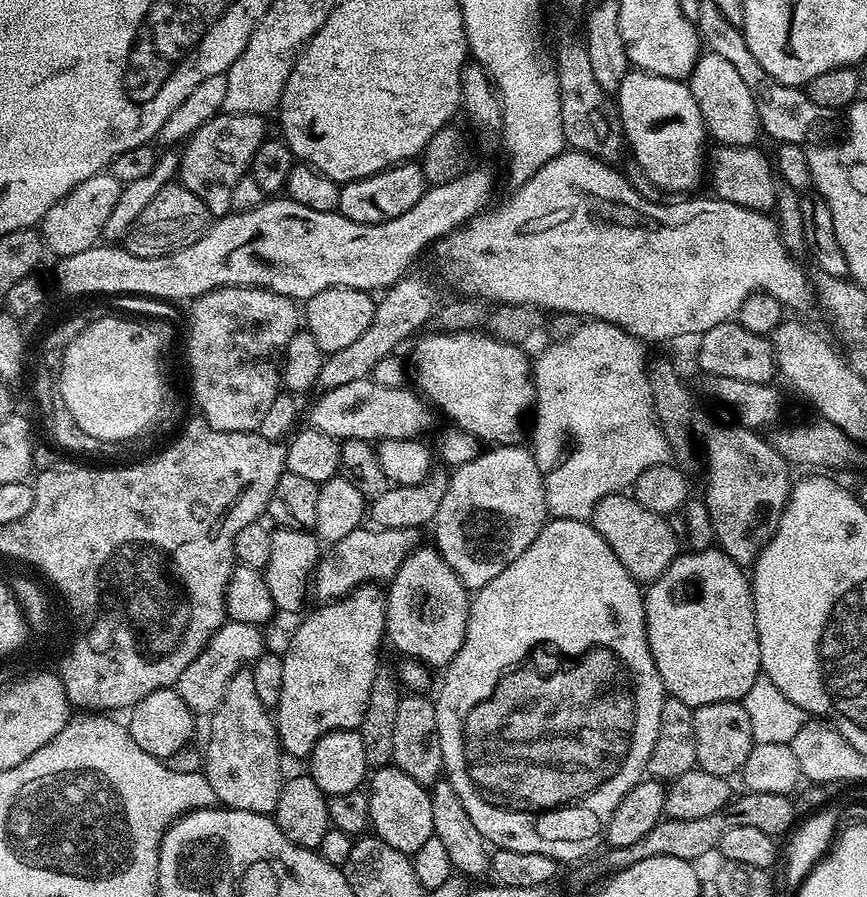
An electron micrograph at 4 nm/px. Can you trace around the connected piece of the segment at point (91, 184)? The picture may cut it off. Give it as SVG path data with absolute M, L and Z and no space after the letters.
M105 170L94 174L94 178L86 178L66 198L62 198L40 221L38 231L44 237L44 243L53 257L69 256L70 254L82 254L82 250L90 250L96 247L98 241L104 235L106 221L114 211L114 205L118 203L118 194L122 185L113 178L111 171Z

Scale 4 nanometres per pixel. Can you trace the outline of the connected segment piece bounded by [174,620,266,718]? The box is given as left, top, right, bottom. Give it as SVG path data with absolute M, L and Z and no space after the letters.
M228 620L210 638L210 642L206 642L198 658L194 658L194 662L182 670L174 687L182 702L186 702L197 717L204 718L212 713L222 702L222 694L226 694L226 686L230 686L234 674L241 671L242 666L264 655L266 645L260 632L263 631L255 624Z

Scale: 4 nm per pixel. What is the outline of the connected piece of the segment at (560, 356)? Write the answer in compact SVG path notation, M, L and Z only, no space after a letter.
M589 319L584 323L580 331L575 333L571 338L566 338L565 341L551 341L547 346L549 348L546 349L540 357L535 357L534 367L532 369L532 381L536 387L536 407L534 409L534 419L530 424L530 440L532 436L532 444L530 443L530 448L538 462L538 470L544 479L544 493L546 494L546 506L548 507L549 517L558 520L588 520L590 513L592 513L592 511L598 506L598 502L602 502L602 498L606 498L615 492L623 493L625 490L631 489L633 482L638 478L638 474L642 474L642 470L650 470L650 466L669 463L669 461L673 459L672 447L669 446L668 436L664 433L663 428L660 426L660 420L656 417L654 402L652 401L652 391L650 390L650 382L648 381L648 364L646 363L646 359L644 360L645 345L638 337L630 335L626 330L619 328L617 324L611 324L605 320Z

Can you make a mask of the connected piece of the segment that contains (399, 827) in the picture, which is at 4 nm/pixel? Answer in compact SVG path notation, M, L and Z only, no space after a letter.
M394 766L377 767L367 781L366 791L370 802L371 831L394 846L394 850L411 854L426 843L426 838L433 836L435 828L429 789L414 782L410 774L402 774L402 770Z

